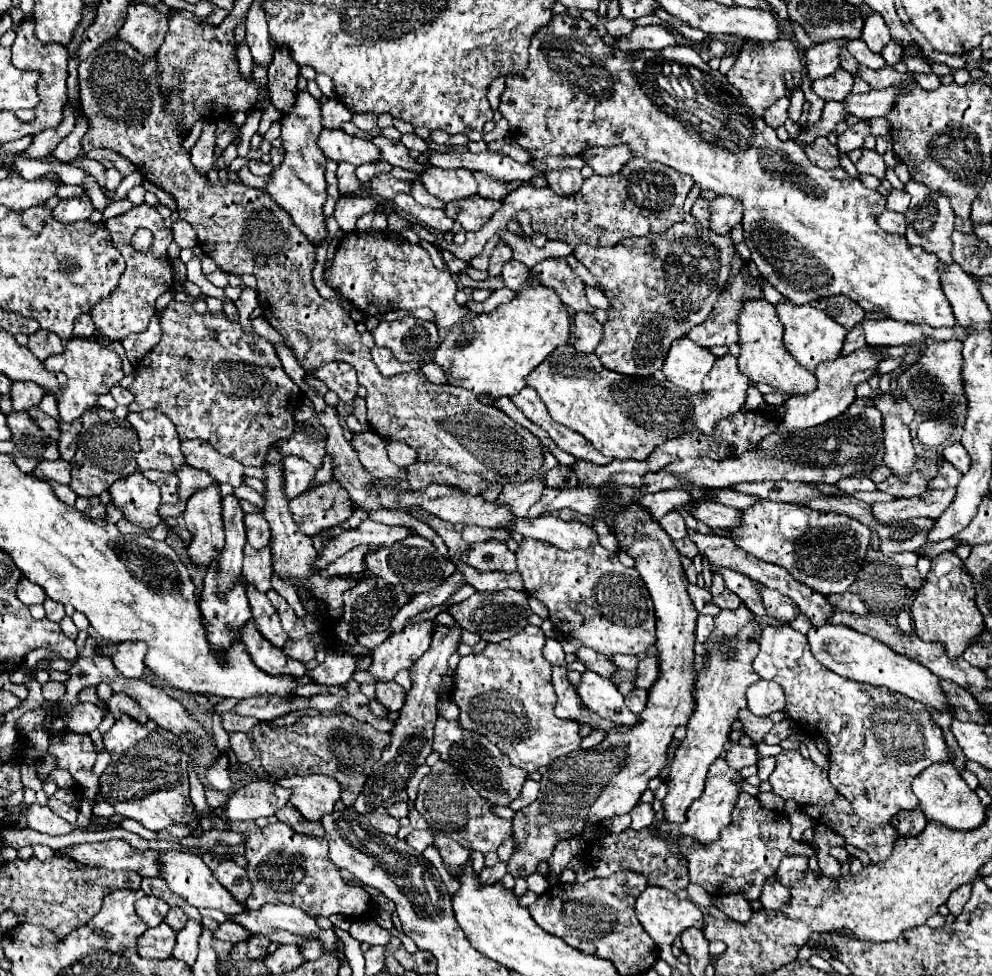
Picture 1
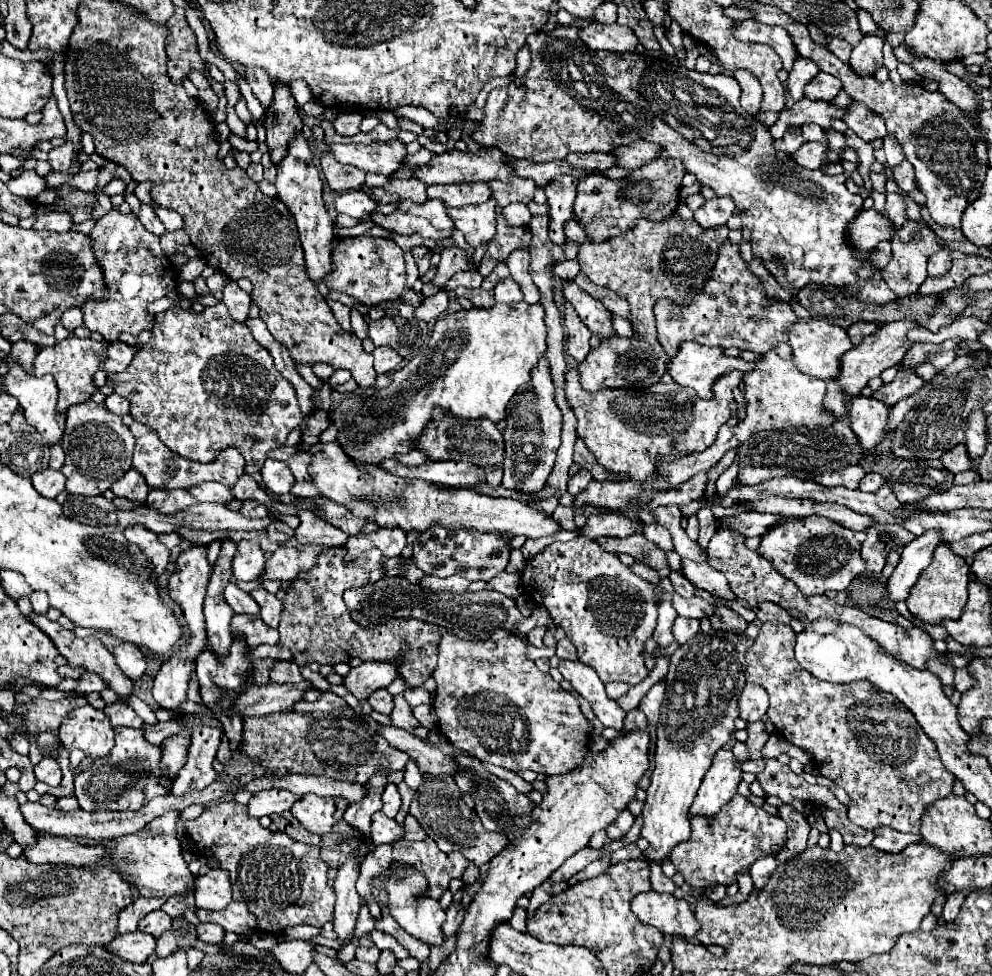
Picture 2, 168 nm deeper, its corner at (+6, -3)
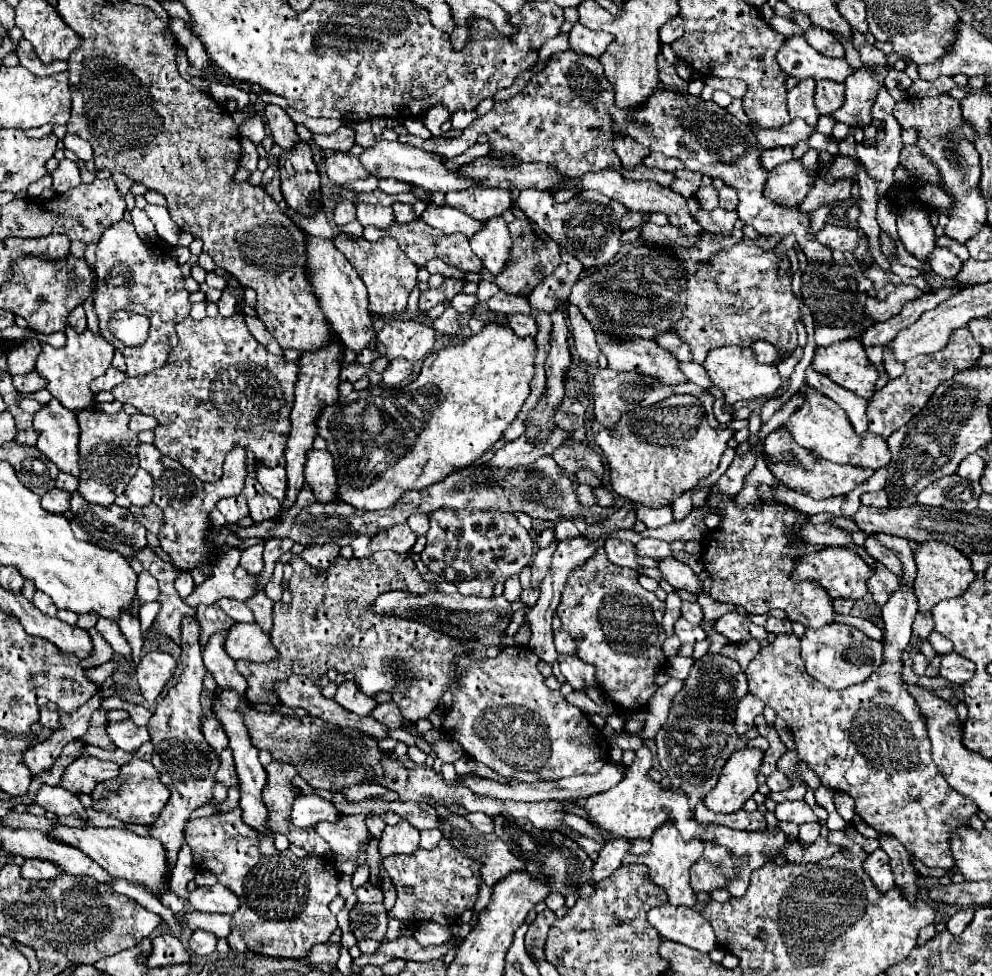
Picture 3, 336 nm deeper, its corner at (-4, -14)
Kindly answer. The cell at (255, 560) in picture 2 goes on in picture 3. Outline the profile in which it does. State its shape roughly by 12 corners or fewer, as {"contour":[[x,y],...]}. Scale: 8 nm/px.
{"contour":[[260,543],[240,551],[240,567],[258,575],[264,567]]}

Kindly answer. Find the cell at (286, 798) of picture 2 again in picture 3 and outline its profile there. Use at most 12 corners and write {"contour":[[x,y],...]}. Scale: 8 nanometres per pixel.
{"contour":[[318,795],[294,801],[292,823],[314,827],[338,821],[342,813]]}

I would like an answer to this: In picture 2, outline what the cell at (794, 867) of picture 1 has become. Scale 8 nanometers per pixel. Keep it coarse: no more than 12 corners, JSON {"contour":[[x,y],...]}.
{"contour":[[788,804],[778,806],[778,816],[788,824],[786,848],[776,862],[806,850],[810,824],[804,814]]}

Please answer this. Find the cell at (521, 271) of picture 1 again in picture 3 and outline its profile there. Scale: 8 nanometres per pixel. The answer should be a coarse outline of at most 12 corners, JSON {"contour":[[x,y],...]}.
{"contour":[[532,315],[508,317],[508,325],[520,339],[538,331]]}

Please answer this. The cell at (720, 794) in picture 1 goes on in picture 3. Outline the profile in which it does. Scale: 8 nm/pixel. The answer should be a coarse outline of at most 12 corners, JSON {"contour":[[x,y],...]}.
{"contour":[[742,747],[724,763],[704,805],[734,813],[758,791],[764,753]]}

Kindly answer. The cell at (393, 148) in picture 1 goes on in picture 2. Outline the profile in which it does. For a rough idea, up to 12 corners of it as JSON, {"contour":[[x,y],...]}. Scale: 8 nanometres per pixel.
{"contour":[[498,148],[444,152],[412,176],[424,184],[508,180]]}

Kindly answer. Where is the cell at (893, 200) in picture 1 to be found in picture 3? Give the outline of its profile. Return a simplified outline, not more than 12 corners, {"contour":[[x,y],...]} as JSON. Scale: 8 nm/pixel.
{"contour":[[920,207],[898,211],[898,235],[906,251],[926,261],[936,241]]}

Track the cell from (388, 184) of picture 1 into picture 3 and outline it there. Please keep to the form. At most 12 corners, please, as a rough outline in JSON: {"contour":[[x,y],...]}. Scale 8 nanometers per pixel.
{"contour":[[394,203],[394,215],[400,223],[418,219],[412,205]]}

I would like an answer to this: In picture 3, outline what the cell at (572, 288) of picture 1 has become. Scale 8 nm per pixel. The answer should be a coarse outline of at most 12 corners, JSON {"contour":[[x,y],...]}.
{"contour":[[656,341],[608,343],[614,371],[638,371],[668,387],[688,381],[676,355]]}

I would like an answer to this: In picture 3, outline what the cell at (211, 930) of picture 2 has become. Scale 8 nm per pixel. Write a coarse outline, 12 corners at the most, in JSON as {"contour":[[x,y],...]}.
{"contour":[[194,931],[188,939],[188,949],[196,955],[216,951],[216,935]]}

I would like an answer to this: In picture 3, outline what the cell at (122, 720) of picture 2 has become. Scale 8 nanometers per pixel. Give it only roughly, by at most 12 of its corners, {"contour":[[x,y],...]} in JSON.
{"contour":[[130,719],[108,725],[108,735],[128,753],[150,739]]}

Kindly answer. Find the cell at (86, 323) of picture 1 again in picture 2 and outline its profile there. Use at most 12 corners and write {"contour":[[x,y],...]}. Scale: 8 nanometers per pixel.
{"contour":[[70,308],[62,324],[70,332],[82,326],[82,310]]}

